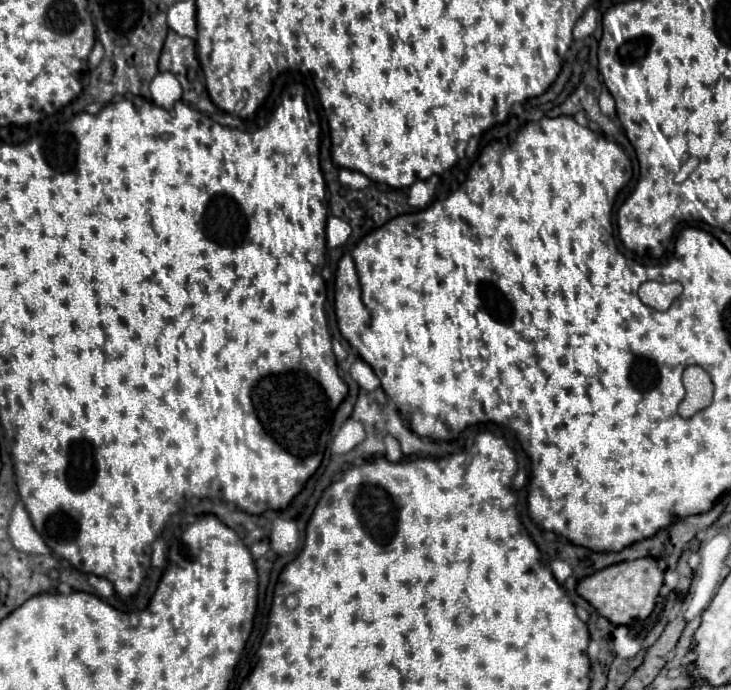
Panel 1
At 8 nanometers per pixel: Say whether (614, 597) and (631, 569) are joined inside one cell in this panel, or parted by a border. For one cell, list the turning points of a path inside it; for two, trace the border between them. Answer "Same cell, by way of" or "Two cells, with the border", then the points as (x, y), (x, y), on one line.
Same cell, by way of (617, 581)

